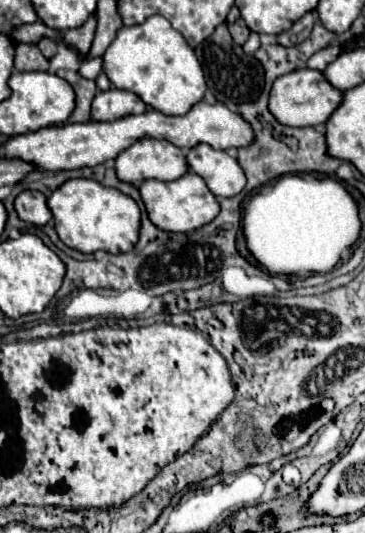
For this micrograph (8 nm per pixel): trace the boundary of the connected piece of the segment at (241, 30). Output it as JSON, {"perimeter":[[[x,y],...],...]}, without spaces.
{"perimeter":[[[241,21],[229,25],[229,33],[231,33],[231,37],[233,37],[233,41],[235,41],[237,45],[243,45],[243,43],[247,41],[247,37],[249,37],[249,29],[247,29],[247,25],[241,23]]]}

